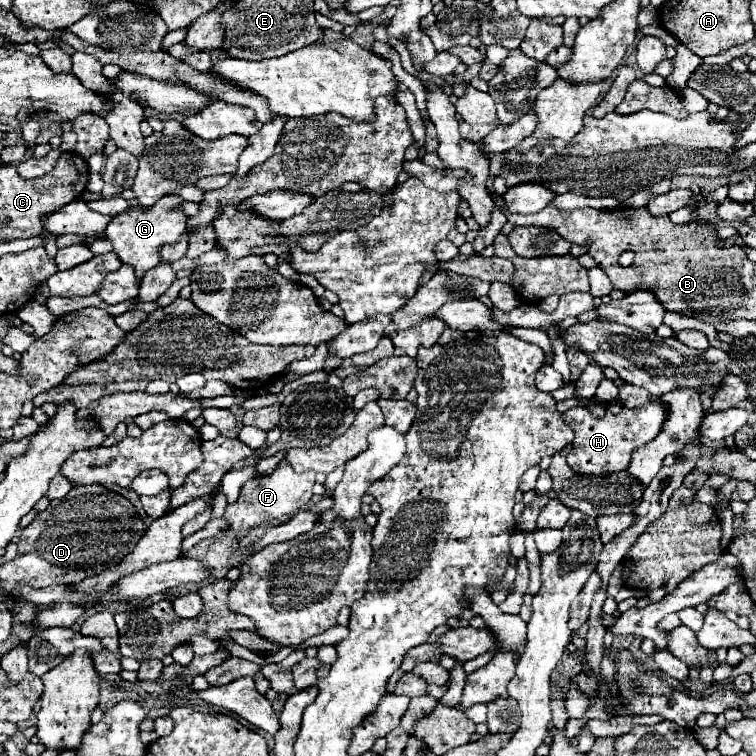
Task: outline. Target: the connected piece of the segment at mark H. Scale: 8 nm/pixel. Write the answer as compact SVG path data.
M650 398L640 408L622 408L618 414L606 412L602 418L596 418L586 406L562 412L562 420L574 430L572 450L566 456L568 466L574 472L586 476L610 476L626 470L630 466L630 454L650 444L660 434L666 416L668 416L668 406L654 398Z

